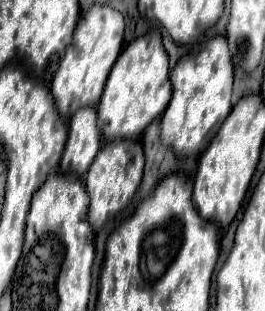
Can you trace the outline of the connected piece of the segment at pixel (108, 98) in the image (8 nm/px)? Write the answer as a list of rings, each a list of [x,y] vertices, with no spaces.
[[[147,33],[129,43],[115,61],[103,97],[97,105],[99,111],[97,127],[101,129],[105,141],[139,139],[145,127],[165,111],[169,99],[171,99],[171,83],[169,83],[167,53],[163,49],[161,35]]]

